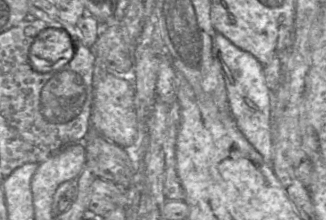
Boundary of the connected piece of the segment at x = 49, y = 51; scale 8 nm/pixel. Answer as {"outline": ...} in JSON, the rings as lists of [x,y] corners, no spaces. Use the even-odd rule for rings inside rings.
{"outline":[[[47,28],[35,38],[29,62],[39,73],[49,73],[65,66],[74,55],[74,46],[65,30]]]}

